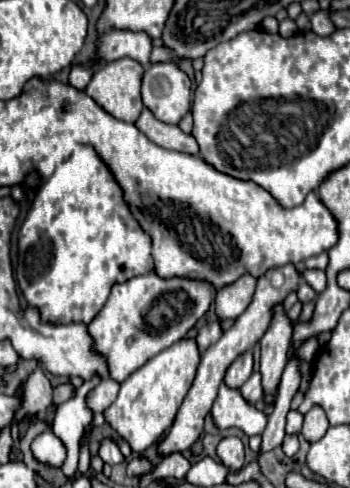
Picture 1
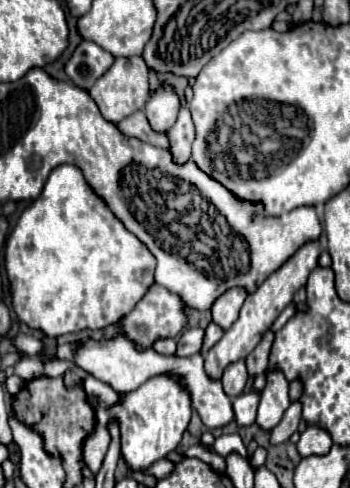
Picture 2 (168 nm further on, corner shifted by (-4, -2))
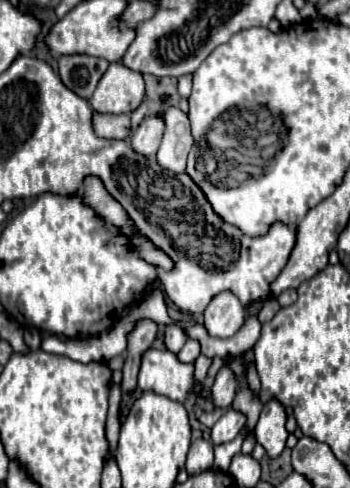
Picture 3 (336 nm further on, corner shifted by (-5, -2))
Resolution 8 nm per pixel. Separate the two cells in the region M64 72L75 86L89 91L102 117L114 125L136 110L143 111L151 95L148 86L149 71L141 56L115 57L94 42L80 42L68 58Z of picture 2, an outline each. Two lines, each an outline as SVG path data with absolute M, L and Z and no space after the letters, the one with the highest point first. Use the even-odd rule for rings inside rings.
M83 41L68 58L64 72L75 86L89 91L96 80L110 69L114 60L115 56L106 53L94 42Z
M141 56L115 57L110 69L96 80L89 93L107 122L112 122L115 125L136 110L143 111L151 95L148 86L148 72L146 63Z

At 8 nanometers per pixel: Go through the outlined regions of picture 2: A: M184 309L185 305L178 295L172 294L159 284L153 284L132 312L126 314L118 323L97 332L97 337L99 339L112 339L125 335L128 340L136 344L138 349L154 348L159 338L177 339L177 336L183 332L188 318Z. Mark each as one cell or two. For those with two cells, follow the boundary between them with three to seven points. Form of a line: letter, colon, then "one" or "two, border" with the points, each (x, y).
A: one

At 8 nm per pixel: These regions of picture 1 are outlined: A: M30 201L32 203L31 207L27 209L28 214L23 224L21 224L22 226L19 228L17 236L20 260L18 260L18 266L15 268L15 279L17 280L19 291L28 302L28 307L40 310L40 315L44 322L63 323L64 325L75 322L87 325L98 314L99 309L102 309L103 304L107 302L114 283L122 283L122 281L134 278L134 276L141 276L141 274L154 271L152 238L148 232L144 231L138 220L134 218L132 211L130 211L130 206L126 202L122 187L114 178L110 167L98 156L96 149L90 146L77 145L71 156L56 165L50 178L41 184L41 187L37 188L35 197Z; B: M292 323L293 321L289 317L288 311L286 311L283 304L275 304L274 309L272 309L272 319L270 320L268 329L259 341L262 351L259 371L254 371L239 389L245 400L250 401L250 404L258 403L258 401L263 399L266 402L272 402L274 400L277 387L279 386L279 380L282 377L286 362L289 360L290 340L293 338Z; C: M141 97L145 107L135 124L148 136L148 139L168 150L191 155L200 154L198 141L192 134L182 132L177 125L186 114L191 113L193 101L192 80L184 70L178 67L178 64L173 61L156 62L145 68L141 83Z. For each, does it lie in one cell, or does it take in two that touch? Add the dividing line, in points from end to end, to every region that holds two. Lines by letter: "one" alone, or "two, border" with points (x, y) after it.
A: one
B: two, border (259, 370), (261, 384), (264, 398)
C: two, border (145, 107), (160, 120), (176, 125)

